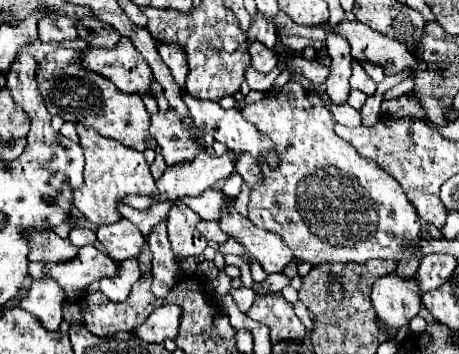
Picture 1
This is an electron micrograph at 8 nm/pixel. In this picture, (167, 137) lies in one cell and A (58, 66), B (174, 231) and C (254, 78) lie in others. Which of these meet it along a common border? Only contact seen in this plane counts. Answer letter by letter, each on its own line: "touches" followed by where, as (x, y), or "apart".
A: touches (149, 131)
B: apart
C: apart

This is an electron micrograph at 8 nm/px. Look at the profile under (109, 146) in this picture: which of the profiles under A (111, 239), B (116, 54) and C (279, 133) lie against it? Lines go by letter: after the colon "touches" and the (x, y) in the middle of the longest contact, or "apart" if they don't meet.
A: touches (109, 223)
B: apart
C: apart

